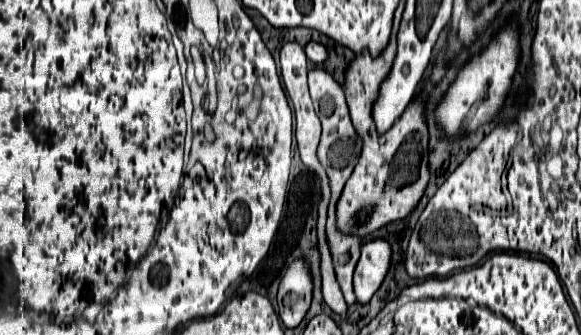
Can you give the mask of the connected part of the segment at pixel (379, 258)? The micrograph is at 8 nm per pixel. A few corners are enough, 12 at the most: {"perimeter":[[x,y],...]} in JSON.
{"perimeter":[[384,238],[362,246],[354,292],[366,304],[382,286],[392,262]]}

